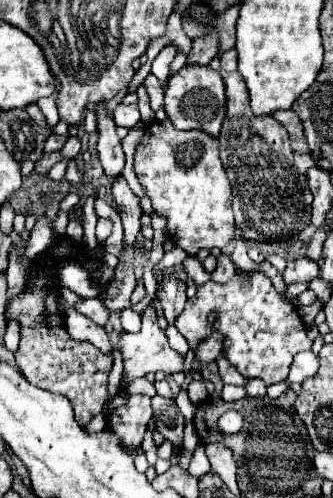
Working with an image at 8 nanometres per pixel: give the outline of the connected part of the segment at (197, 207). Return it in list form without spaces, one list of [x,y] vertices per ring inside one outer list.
[[[169,119],[165,121],[153,121],[137,145],[135,151],[135,173],[137,179],[151,199],[151,207],[167,219],[167,231],[169,237],[177,247],[181,247],[187,255],[195,257],[199,249],[207,247],[219,247],[225,249],[235,239],[235,223],[233,223],[233,211],[231,211],[231,183],[227,179],[227,173],[219,159],[219,141],[209,137],[201,131],[179,131],[171,125]]]

